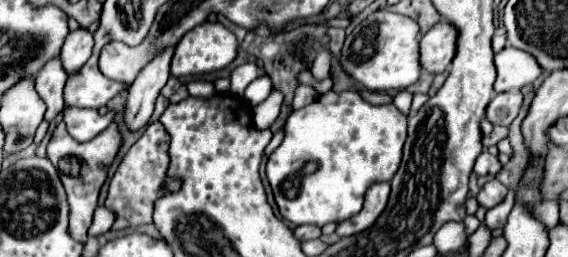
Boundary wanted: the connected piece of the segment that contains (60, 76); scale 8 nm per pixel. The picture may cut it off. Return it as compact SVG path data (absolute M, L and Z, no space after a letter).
M56 56L56 60L50 60L48 64L44 64L44 68L36 76L36 92L48 106L46 116L44 116L48 122L54 120L64 108L62 90L64 90L66 78L68 78L68 74L64 72L64 68L60 64L60 56Z

